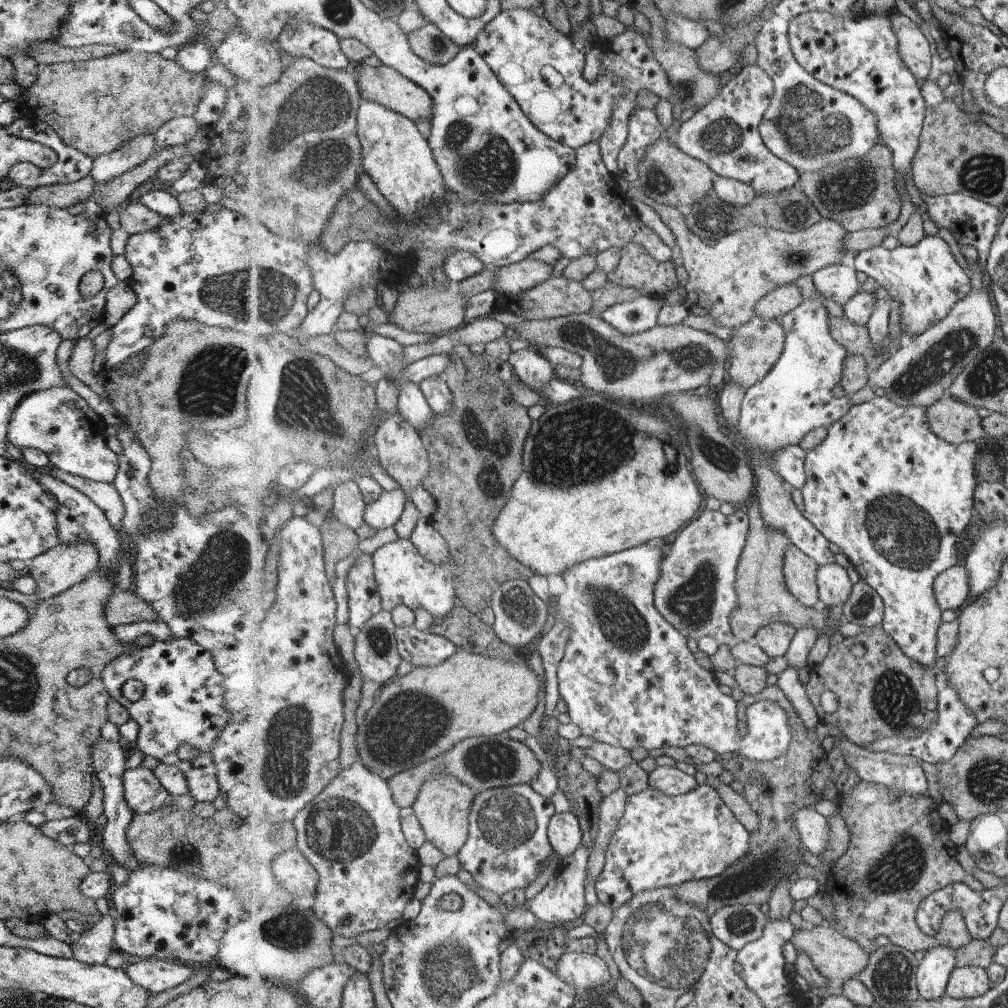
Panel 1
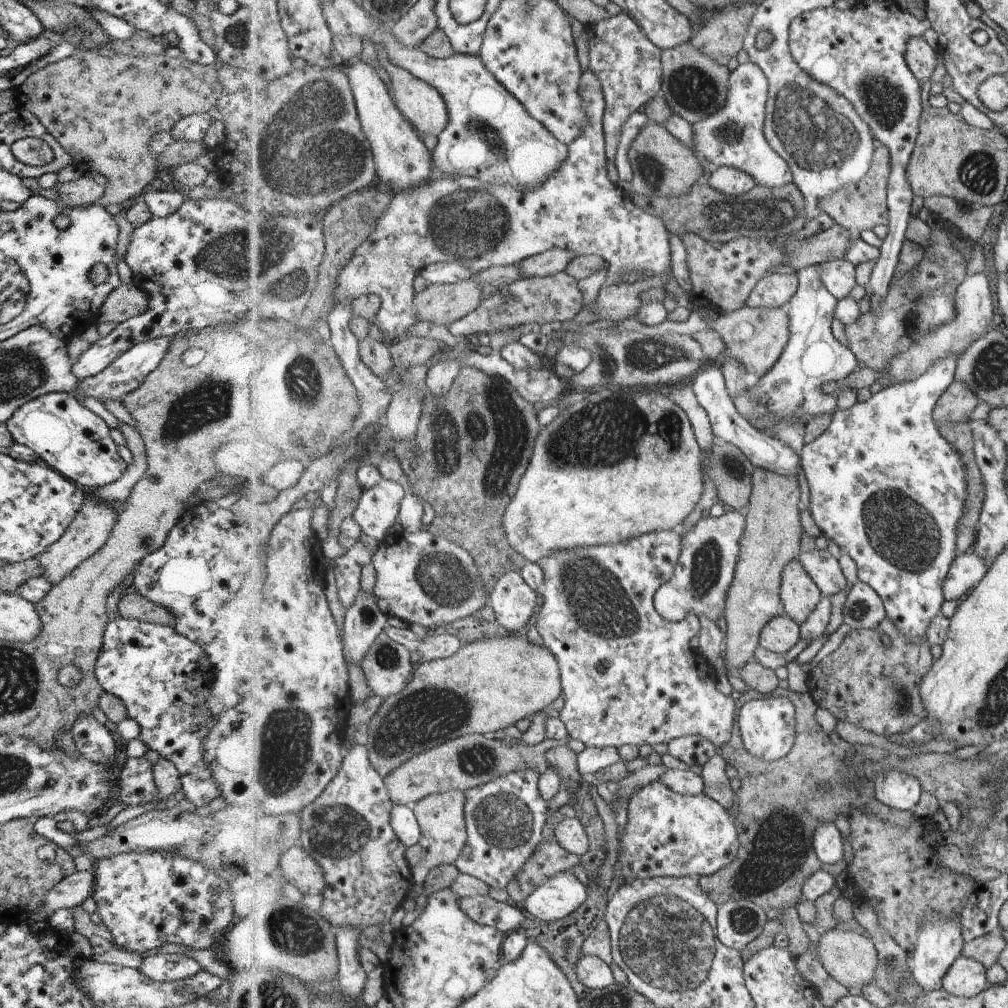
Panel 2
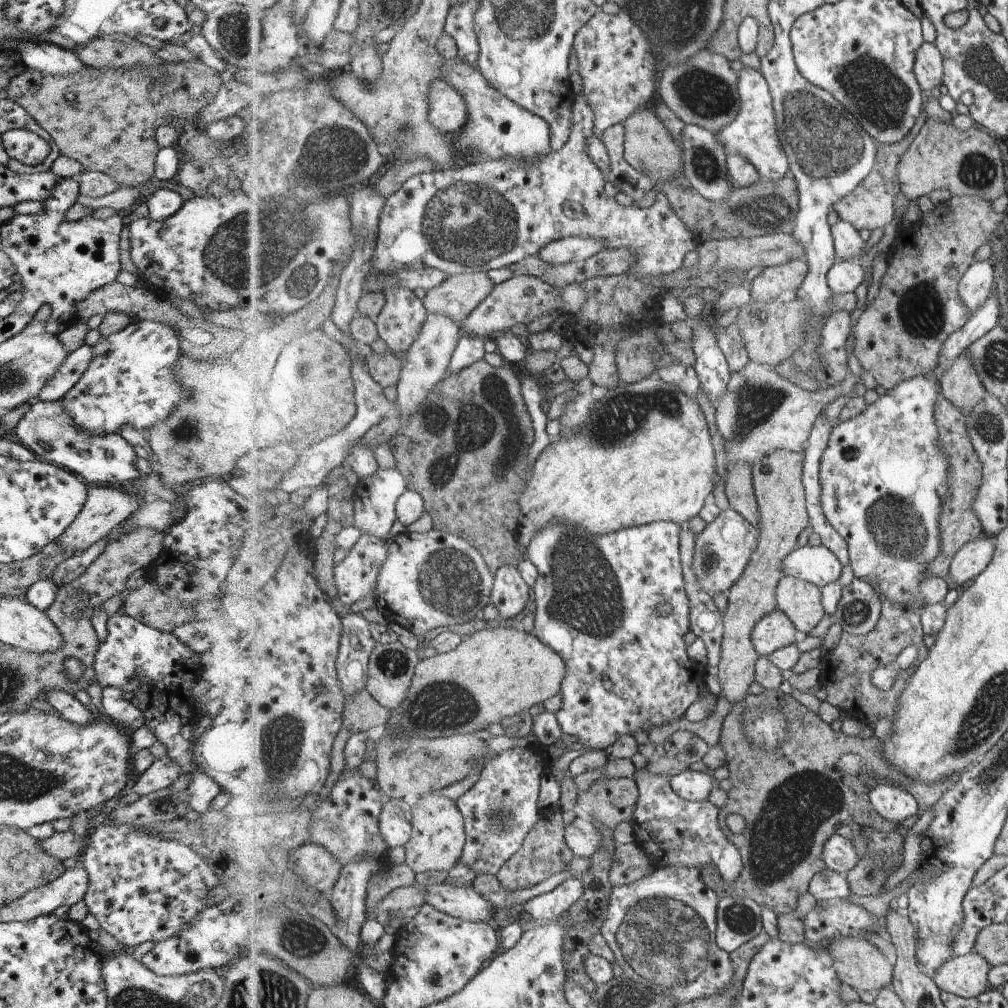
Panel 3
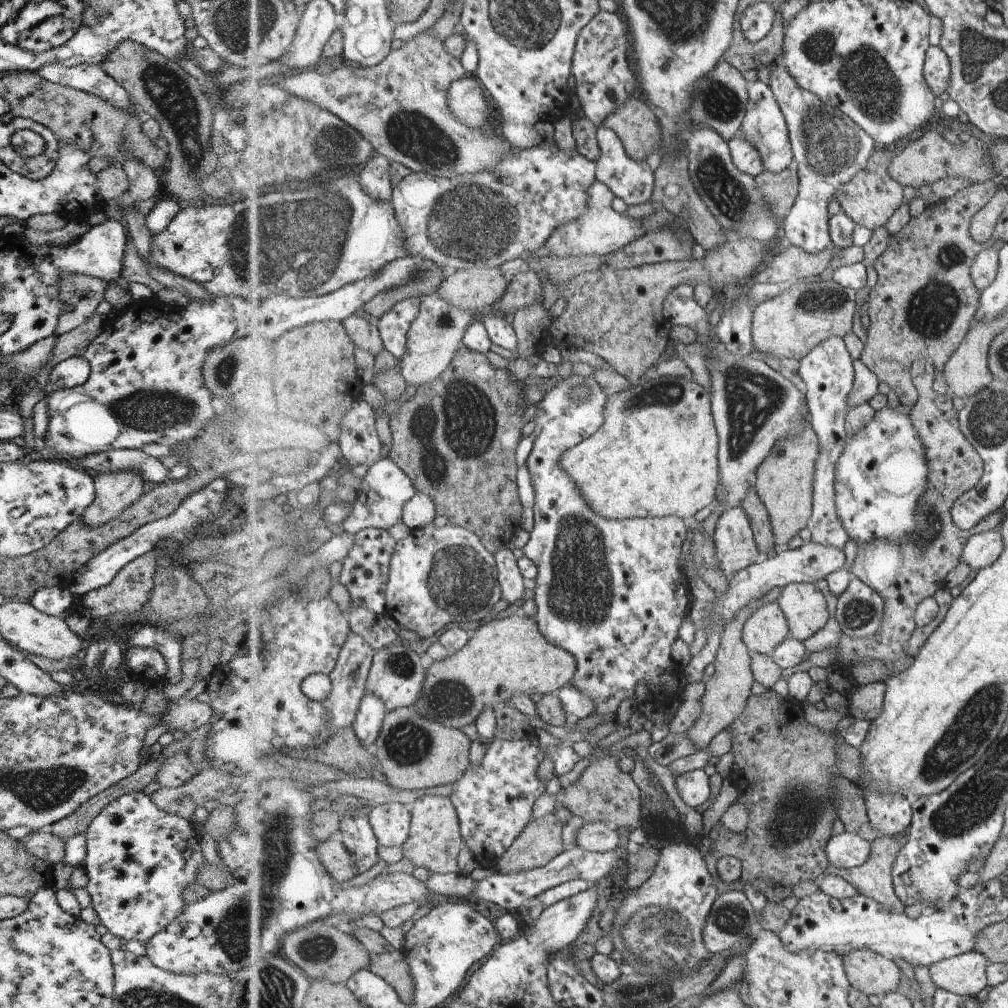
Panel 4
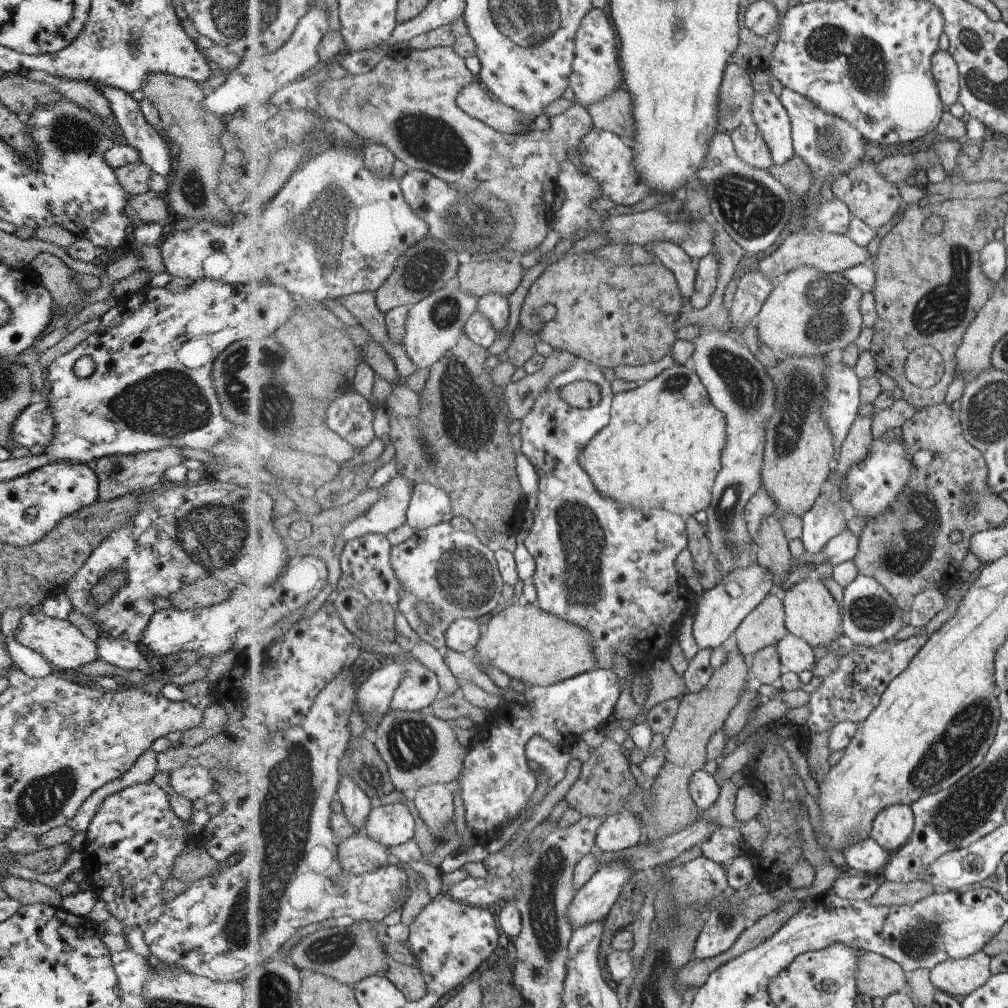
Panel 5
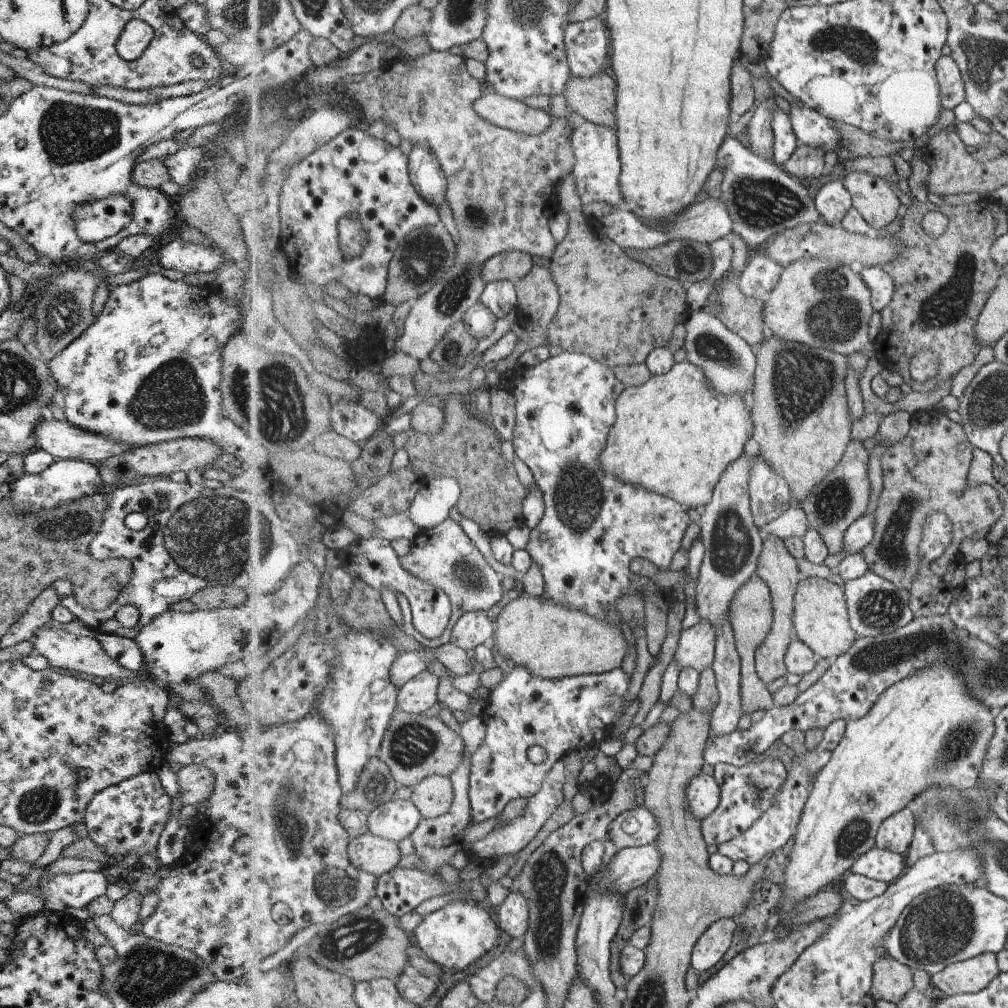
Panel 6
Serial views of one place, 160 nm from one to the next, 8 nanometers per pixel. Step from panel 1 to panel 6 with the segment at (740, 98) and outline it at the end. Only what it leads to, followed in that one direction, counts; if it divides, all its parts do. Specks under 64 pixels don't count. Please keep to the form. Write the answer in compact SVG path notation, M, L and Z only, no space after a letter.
M781 109L774 110L772 122L774 130L774 158L779 165L784 165L795 154L800 145L798 136L793 132L791 118Z

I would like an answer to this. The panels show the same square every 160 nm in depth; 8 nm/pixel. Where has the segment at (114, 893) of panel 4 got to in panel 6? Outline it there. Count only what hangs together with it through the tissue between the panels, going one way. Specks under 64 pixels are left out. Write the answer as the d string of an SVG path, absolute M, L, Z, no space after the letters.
M154 771L142 772L96 792L85 807L82 823L85 824L89 838L119 864L126 854L136 854L138 860L142 855L154 854L160 832L170 819L171 806L172 800L165 794L160 776Z

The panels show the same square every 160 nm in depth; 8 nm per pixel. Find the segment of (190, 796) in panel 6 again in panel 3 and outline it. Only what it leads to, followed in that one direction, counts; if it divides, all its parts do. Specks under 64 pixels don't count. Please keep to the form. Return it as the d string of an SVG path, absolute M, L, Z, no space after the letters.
M169 757L157 758L145 772L142 772L136 778L132 791L137 796L145 796L163 788L168 788L179 775L178 766Z

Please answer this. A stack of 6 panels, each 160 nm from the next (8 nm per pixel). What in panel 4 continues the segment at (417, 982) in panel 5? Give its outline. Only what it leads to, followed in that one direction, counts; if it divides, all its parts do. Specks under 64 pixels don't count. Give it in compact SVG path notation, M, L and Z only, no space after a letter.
M388 949L378 954L370 962L368 969L393 985L403 1000L412 1001L414 982L406 956L401 950Z

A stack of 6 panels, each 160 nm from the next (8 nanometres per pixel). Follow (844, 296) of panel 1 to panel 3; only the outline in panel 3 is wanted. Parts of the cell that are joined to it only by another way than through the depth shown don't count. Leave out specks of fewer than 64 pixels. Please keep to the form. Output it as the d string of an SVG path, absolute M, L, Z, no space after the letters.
M858 258L850 261L837 260L828 272L828 283L837 295L855 292L865 280L865 270Z

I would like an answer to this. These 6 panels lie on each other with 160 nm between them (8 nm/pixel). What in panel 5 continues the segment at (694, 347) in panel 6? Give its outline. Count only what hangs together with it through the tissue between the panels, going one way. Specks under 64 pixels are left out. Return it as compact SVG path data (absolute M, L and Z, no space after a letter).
M700 328L693 343L695 352L692 359L696 373L708 389L713 404L726 414L728 422L728 443L722 452L722 469L714 484L713 502L707 510L713 556L725 576L735 568L745 568L756 562L754 540L744 512L749 500L763 488L762 468L768 422L776 411L777 391L775 381L765 366L728 332Z

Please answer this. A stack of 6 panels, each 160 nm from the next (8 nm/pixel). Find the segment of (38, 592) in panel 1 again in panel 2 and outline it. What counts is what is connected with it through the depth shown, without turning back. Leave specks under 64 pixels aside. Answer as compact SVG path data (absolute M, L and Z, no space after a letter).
M87 493L81 509L75 514L65 533L37 557L41 572L43 572L41 577L45 578L51 585L57 584L73 568L81 564L85 558L89 558L93 552L96 552L105 544L105 540L109 537L109 532L116 520L117 514L113 511L113 505L102 502Z

